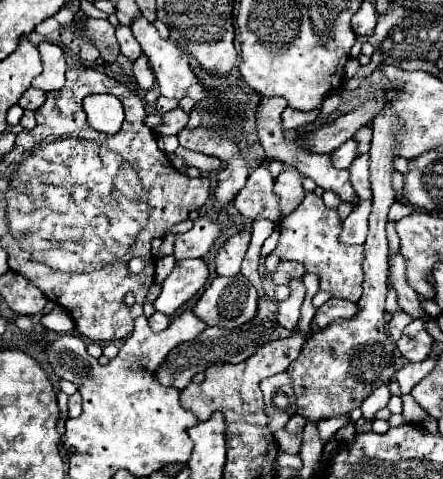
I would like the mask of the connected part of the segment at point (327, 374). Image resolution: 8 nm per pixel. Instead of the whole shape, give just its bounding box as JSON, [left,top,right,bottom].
[287,109,401,421]

